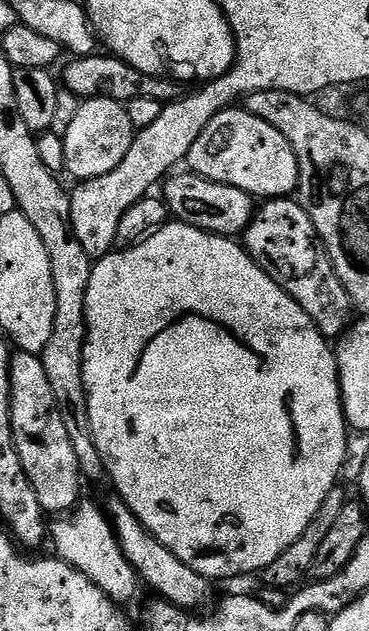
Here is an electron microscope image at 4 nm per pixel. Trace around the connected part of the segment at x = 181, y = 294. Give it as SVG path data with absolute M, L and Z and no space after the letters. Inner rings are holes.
M183 223L166 224L153 237L146 239L140 245L135 245L132 249L113 251L93 264L90 287L86 291L86 323L88 324L88 340L84 344L84 390L88 396L88 418L94 435L94 443L98 447L98 455L102 455L107 480L109 482L112 480L112 485L116 488L113 490L128 504L130 511L138 515L142 524L167 549L174 551L174 555L178 555L178 559L182 559L186 567L194 571L205 575L213 575L212 573L259 574L270 563L274 563L274 559L278 559L278 555L282 555L282 551L286 551L286 547L290 547L290 543L294 543L304 534L306 527L310 527L310 523L318 515L330 491L337 488L339 481L336 480L340 477L340 468L343 467L344 456L348 453L350 430L344 419L344 405L340 402L340 368L336 365L336 354L329 338L322 336L316 324L310 319L310 315L306 315L306 311L302 311L302 307L294 303L292 296L282 291L282 287L278 287L278 283L274 283L274 279L270 279L270 275L266 275L266 271L258 267L258 263L248 254L247 249L239 240L219 237L216 233L207 233L198 227Z

